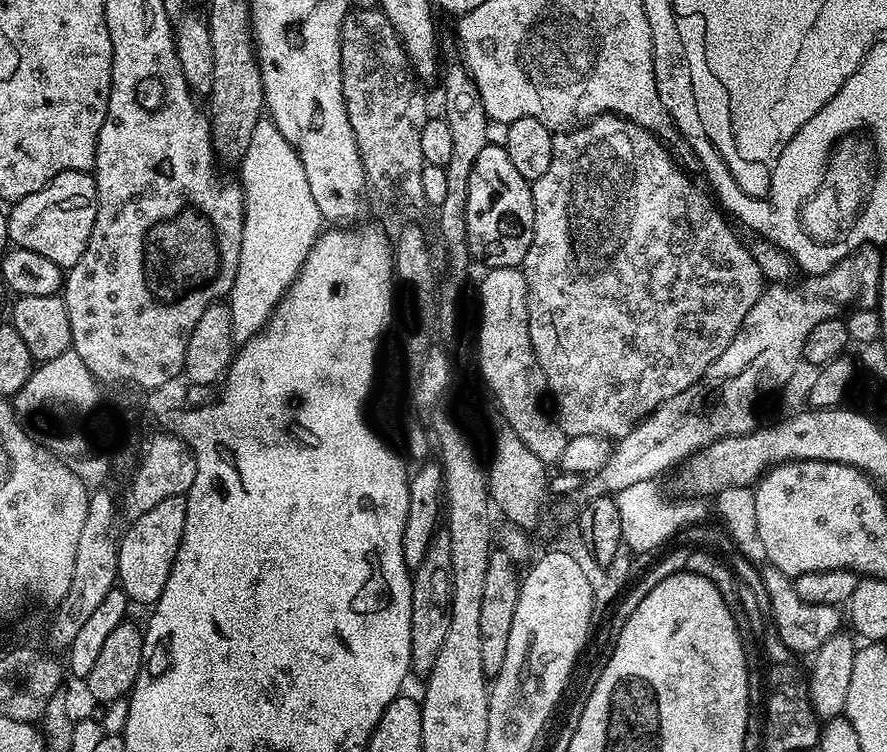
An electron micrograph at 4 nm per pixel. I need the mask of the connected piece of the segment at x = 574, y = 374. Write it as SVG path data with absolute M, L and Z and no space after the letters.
M596 116L571 130L560 130L553 135L550 170L532 184L534 238L530 250L526 250L522 271L528 291L530 342L547 391L552 391L552 400L556 403L554 419L568 437L594 434L619 438L630 434L630 430L634 430L634 426L662 402L674 398L674 394L682 394L682 390L695 382L715 362L718 354L730 346L746 314L750 314L750 306L758 302L766 287L764 276L752 257L751 247L736 237L735 230L731 228L733 225L714 203L713 197L709 194L708 197L687 175L691 176L658 137L620 116Z

